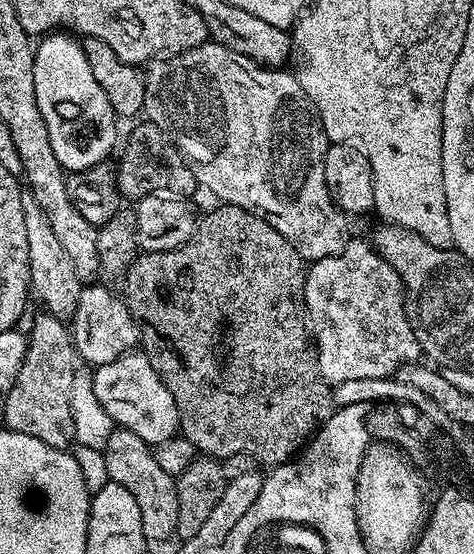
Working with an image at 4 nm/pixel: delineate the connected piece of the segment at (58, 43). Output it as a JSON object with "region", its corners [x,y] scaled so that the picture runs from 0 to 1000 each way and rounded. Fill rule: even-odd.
{"region":[[[105,60],[91,70],[97,72],[72,85],[68,117],[76,190],[93,211],[93,226],[101,226],[101,255],[110,255],[110,276],[118,276],[118,291],[127,291],[141,310],[175,309],[226,285],[224,278],[238,269],[249,251],[251,217],[236,190],[228,190],[228,175],[219,175],[219,161],[211,161],[203,139],[194,139],[194,117],[186,117],[173,78],[148,60]]]}

